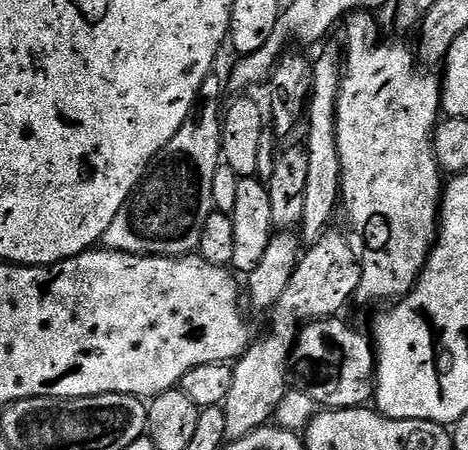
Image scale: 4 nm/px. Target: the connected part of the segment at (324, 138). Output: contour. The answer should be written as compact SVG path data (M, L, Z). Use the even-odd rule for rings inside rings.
M327 48L311 68L311 74L313 85L305 114L305 127L307 125L305 148L308 153L307 188L304 194L306 208L303 209L303 221L299 228L302 244L307 247L314 244L328 230L341 199L341 158L338 155L336 116L337 99L343 78L340 53L338 55L333 48Z

